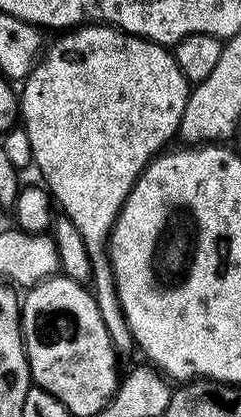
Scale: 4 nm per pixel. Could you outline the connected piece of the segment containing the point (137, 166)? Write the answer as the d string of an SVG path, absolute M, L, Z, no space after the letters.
M81 24L70 30L64 31L60 40L50 41L49 47L40 55L39 60L35 63L35 69L29 73L27 79L22 81L21 95L19 96L19 111L21 113L21 126L29 134L29 146L33 146L33 164L43 175L42 183L50 192L52 201L57 205L58 211L69 222L73 222L73 226L77 226L77 234L81 234L83 245L87 251L87 257L91 259L91 274L89 277L89 287L95 294L95 301L101 310L101 318L105 321L105 330L109 330L109 338L113 338L113 346L115 352L119 356L120 361L127 362L131 355L136 355L137 349L135 339L129 330L129 322L123 313L121 306L121 298L117 294L117 282L113 274L113 266L111 265L111 253L109 251L109 241L111 239L111 231L119 217L119 211L123 209L123 203L127 201L127 196L133 190L133 186L137 182L137 178L143 173L147 163L156 156L160 155L168 147L167 140L175 140L179 123L181 122L181 114L185 114L185 102L189 91L189 81L185 78L185 74L181 74L181 70L175 61L174 51L170 47L158 44L152 40L146 40L140 36L134 36L128 32L123 32L120 28L112 28L110 24Z

